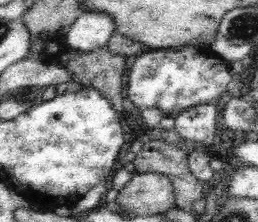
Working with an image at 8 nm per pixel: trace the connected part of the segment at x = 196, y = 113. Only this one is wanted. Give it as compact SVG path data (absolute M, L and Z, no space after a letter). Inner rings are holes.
M217 99L211 101L210 103L205 103L197 105L197 107L189 107L187 111L182 111L178 113L175 119L175 133L187 141L193 141L193 143L199 143L199 145L211 145L213 141L213 129L215 129L215 111L213 111L213 102Z

